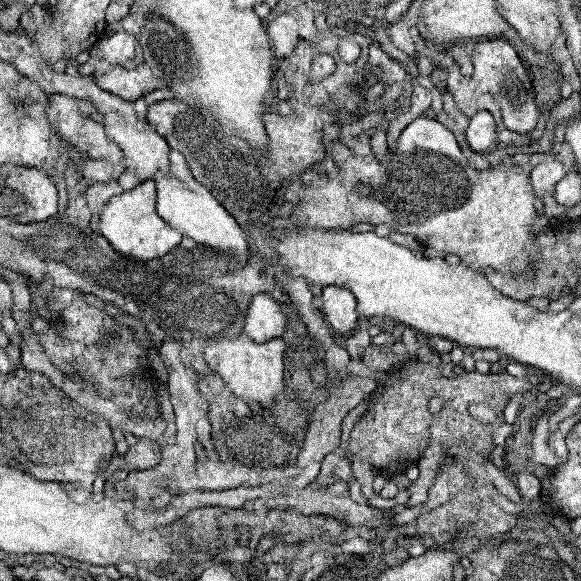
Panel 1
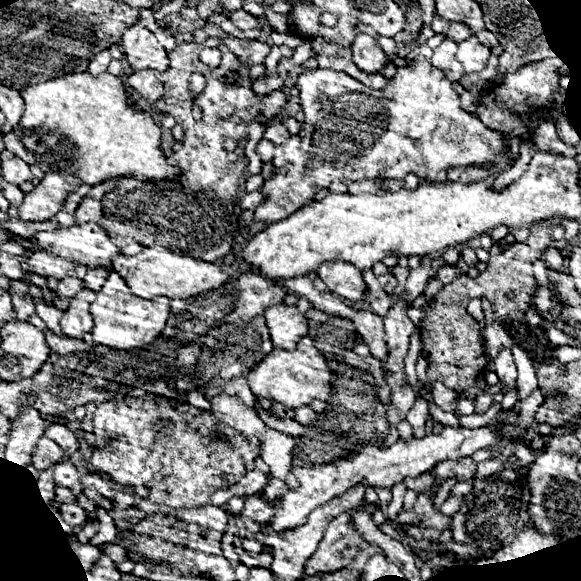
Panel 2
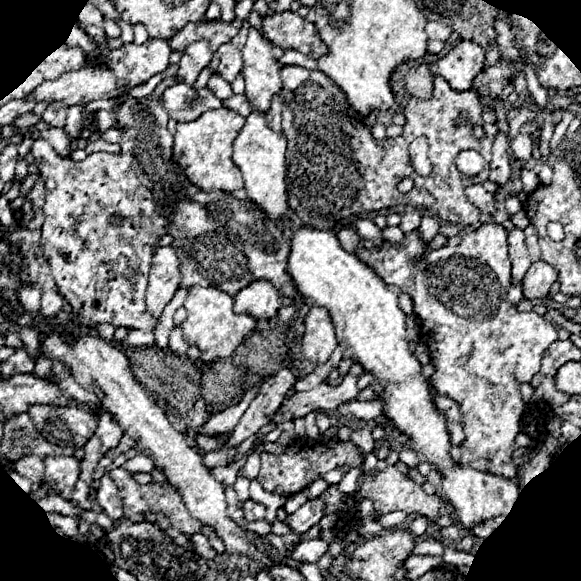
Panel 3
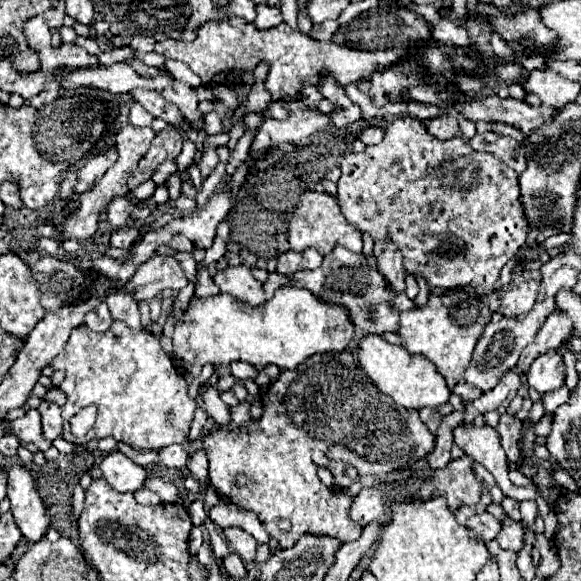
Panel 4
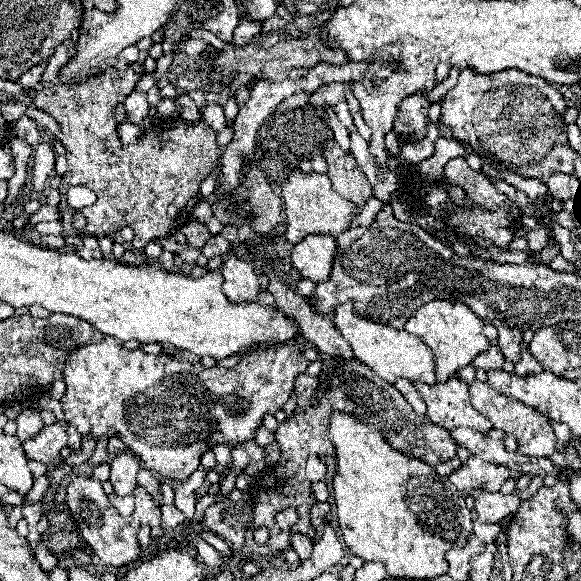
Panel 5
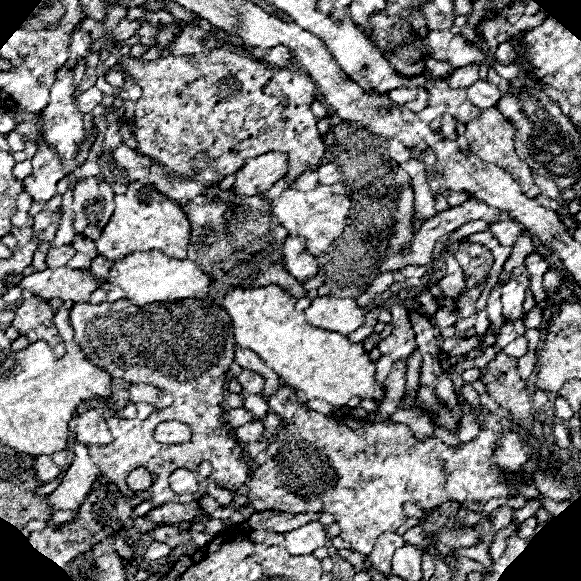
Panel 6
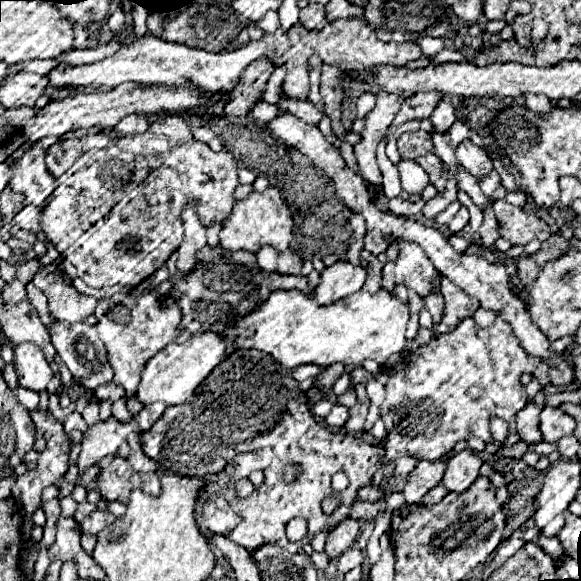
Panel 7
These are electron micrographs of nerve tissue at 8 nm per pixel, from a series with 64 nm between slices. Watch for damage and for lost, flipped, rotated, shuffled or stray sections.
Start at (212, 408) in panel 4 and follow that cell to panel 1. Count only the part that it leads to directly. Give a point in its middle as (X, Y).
(361, 146)

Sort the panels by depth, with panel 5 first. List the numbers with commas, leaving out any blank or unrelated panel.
5, 1, 2, 3, 6, 7, 4

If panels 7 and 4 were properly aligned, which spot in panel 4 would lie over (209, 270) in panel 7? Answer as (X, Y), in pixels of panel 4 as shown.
(371, 270)

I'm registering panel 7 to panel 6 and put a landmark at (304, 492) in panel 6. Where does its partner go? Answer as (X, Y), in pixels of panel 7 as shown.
(431, 436)

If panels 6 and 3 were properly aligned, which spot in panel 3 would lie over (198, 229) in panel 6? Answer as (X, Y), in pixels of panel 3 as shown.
(219, 205)

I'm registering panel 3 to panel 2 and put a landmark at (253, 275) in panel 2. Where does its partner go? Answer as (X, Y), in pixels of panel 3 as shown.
(291, 251)

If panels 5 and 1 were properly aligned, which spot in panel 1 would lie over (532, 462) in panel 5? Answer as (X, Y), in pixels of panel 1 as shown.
(72, 88)

